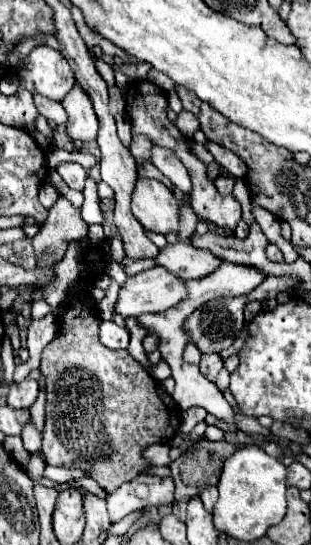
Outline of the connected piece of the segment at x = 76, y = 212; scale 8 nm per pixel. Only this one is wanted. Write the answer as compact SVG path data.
M61 196L49 210L49 216L41 224L39 232L33 236L37 260L45 250L49 250L53 256L45 256L47 264L59 262L65 254L67 242L81 242L83 238L87 238L87 224L81 218L81 210Z

